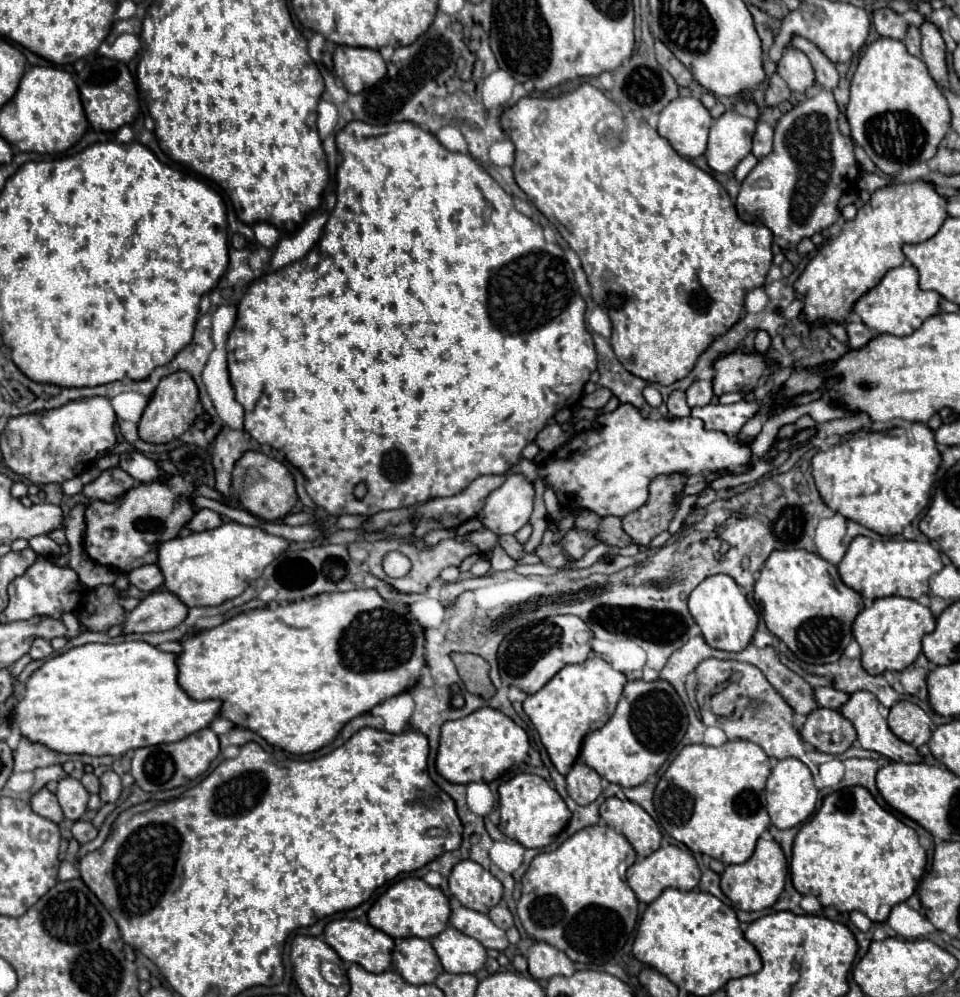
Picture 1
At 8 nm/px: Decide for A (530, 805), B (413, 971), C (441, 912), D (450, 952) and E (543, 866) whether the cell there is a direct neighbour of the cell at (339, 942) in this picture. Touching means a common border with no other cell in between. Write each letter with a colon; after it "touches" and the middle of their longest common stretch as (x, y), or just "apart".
A: apart
B: touches (391, 953)
C: touches (380, 930)
D: apart
E: apart

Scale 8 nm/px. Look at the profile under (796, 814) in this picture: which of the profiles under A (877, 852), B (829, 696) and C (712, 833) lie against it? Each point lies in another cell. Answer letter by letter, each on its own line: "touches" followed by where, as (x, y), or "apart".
A: touches (809, 817)
B: apart
C: touches (765, 796)

